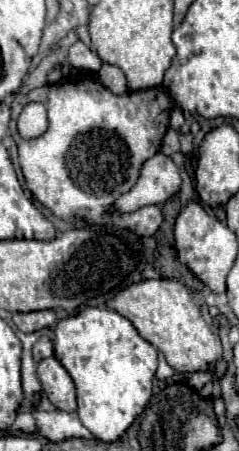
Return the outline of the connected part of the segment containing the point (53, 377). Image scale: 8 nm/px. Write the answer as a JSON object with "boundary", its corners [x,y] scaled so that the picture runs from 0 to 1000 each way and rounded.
{"boundary":[[[230,789],[163,803],[155,838],[172,843],[172,856],[180,856],[197,882],[213,887],[213,896],[230,905],[272,909],[272,914],[314,914],[322,909],[314,851],[305,851],[289,825],[238,803]]]}

